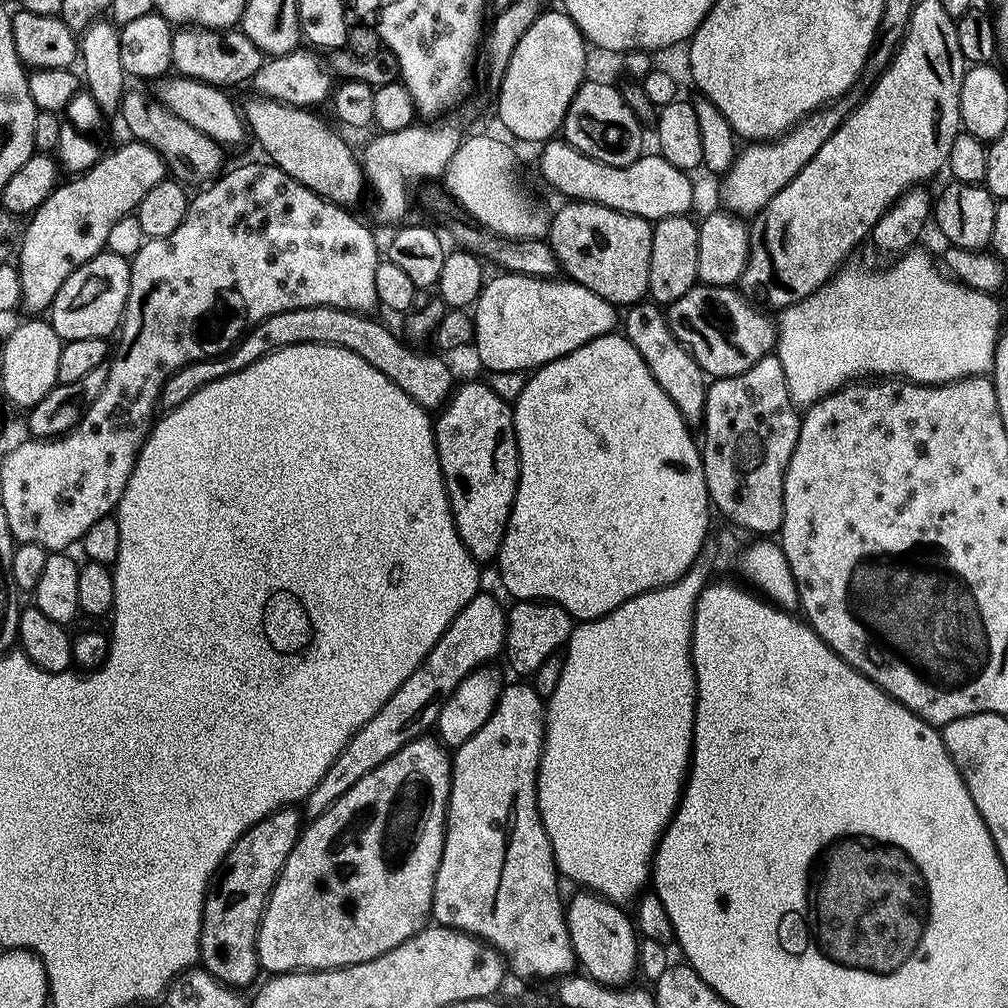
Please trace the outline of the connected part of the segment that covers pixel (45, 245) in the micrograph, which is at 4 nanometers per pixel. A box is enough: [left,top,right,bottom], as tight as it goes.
[18,143,161,314]

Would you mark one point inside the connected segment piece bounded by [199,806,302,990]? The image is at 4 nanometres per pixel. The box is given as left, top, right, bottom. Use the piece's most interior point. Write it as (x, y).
(234, 905)

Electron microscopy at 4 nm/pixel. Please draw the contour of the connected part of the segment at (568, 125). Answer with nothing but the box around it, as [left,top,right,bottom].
[563,79,645,166]

